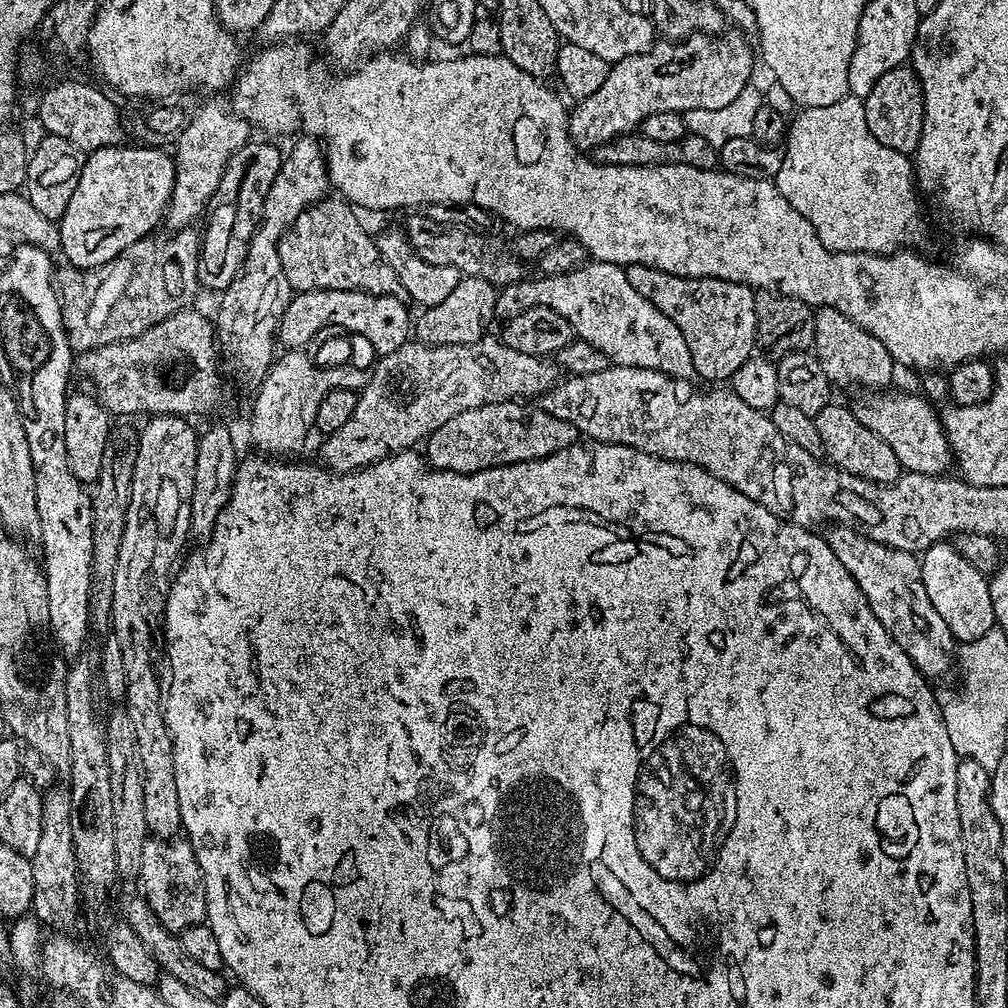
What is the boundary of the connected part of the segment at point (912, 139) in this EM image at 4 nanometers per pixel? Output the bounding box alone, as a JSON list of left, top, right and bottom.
[865,66,924,155]

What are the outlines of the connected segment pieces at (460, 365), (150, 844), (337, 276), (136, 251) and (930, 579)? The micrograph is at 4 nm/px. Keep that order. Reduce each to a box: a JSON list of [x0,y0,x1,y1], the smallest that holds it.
[[319,334,562,472],[139,835,208,934],[278,198,403,297],[55,228,201,353],[919,542,994,641]]

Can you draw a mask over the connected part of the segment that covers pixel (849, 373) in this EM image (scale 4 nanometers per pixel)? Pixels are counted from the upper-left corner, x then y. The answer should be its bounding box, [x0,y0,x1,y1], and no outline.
[812,308,894,390]

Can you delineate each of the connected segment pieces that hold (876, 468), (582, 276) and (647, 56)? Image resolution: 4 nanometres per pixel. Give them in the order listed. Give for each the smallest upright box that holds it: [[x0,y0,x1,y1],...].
[[814,402,902,486],[496,259,693,380],[568,30,754,150]]

